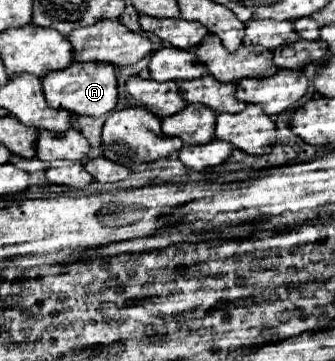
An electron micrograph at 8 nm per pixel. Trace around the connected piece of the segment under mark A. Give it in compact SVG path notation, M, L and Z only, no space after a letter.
M76 62L64 70L50 72L42 78L46 102L52 108L64 108L72 114L86 114L86 116L104 116L112 112L118 104L118 78L116 68L108 62Z

